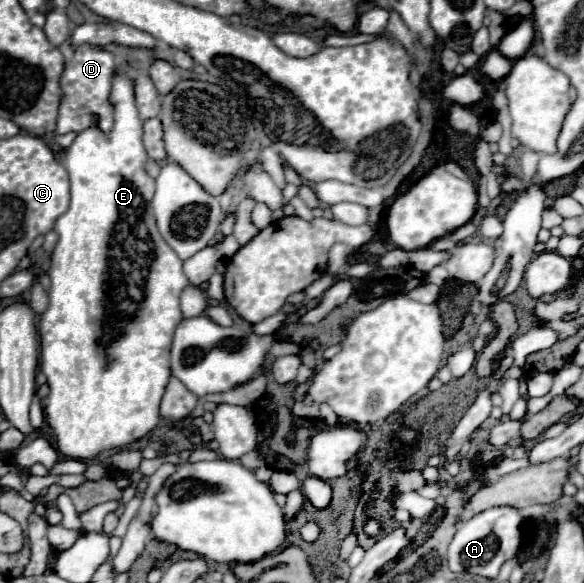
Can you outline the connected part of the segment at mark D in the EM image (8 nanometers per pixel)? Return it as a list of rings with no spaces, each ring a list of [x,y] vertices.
[[[82,44],[74,50],[72,58],[66,60],[64,72],[60,78],[62,100],[58,106],[58,120],[56,120],[56,134],[68,132],[84,132],[86,128],[98,128],[102,132],[110,132],[114,124],[114,106],[110,104],[110,88],[112,80],[118,72],[116,58],[104,46],[96,44]]]

